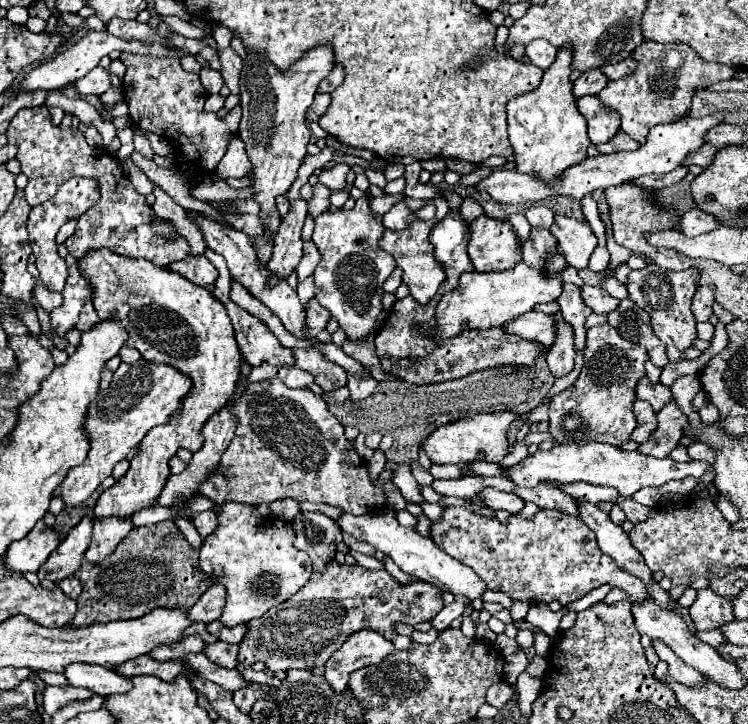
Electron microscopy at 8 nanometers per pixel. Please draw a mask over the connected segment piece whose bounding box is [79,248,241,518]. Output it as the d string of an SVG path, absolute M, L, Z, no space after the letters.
M105 248L83 256L79 260L79 270L95 290L93 306L99 318L119 322L129 334L127 346L139 350L149 362L175 366L193 382L191 390L181 400L181 408L171 416L171 422L147 432L127 474L99 496L93 510L95 518L129 518L143 508L155 506L169 478L167 462L179 448L197 452L203 446L201 428L205 420L223 408L227 398L235 392L235 384L241 376L241 352L223 304L207 288L189 284L183 276L167 268L157 268L149 264L149 260L123 258Z

